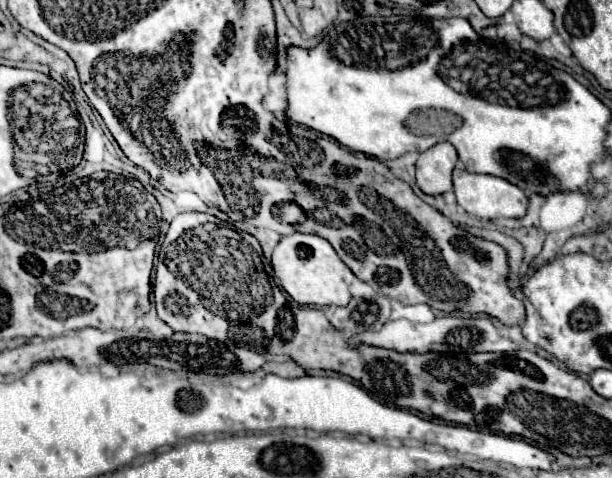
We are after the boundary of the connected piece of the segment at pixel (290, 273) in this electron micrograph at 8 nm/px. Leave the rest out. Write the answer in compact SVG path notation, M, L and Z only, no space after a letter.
M305 233L287 235L275 247L271 263L275 263L273 271L279 277L283 289L301 305L347 305L351 299L349 287L355 275L339 259L327 239Z

